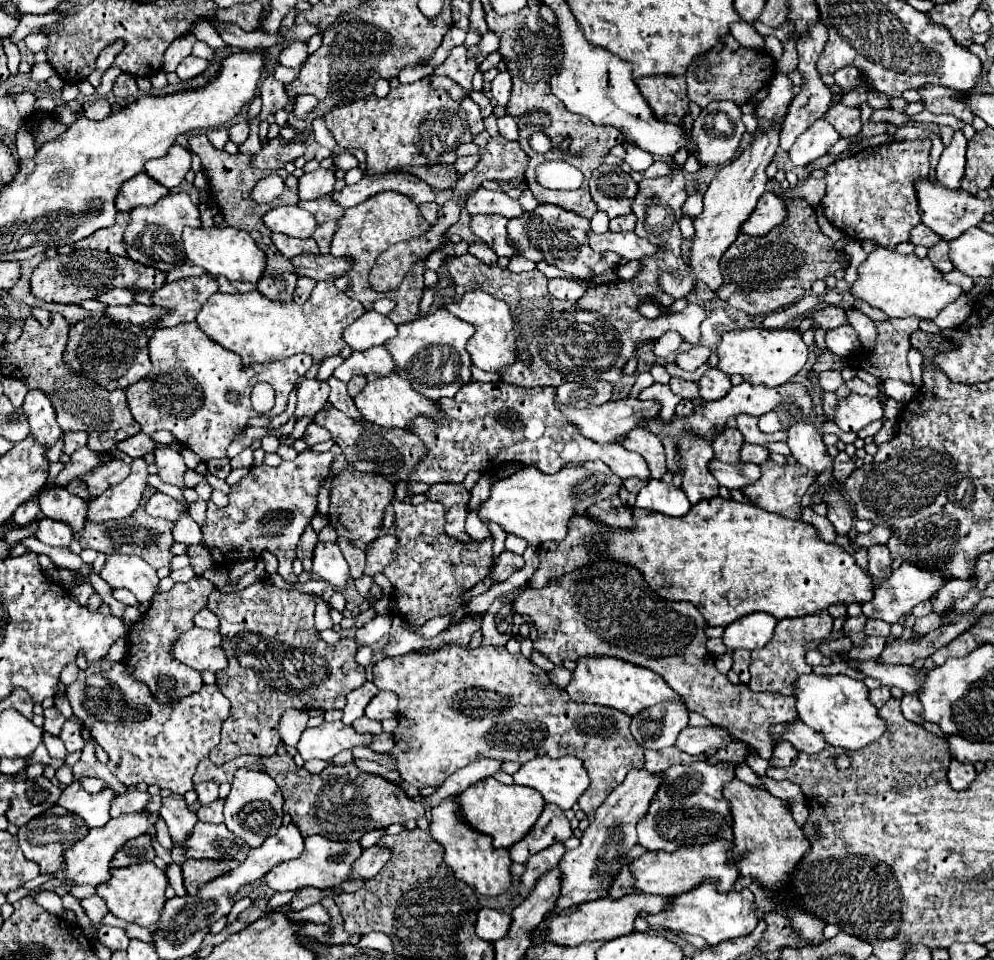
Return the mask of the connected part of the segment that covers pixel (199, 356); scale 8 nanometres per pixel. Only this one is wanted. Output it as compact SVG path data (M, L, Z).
M196 322L156 330L148 342L148 352L152 360L150 374L132 388L126 388L130 412L144 434L166 430L202 460L224 458L226 448L246 428L248 420L260 416L250 404L250 392L256 382L268 382L274 386L276 404L264 414L266 418L274 418L286 410L294 380L306 374L312 366L312 358L308 358L308 354L296 354L292 358L268 364L244 366L236 352L220 348L212 342L196 326Z

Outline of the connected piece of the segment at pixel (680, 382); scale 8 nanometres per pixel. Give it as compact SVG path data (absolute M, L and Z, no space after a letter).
M672 376L672 378L670 378L670 388L672 388L674 394L680 394L680 396L684 396L684 398L688 398L688 400L700 396L698 384L696 384L696 382L690 382L690 380L684 380L684 378L680 378L680 376Z

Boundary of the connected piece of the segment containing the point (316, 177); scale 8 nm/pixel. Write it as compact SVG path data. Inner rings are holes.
M332 164L330 168L318 166L316 170L304 174L300 178L300 200L316 200L334 190L336 182L336 166Z

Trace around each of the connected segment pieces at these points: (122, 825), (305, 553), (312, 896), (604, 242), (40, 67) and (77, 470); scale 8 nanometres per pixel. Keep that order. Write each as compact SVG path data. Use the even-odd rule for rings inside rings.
M136 812L136 814L122 814L120 818L112 818L106 826L102 828L92 828L86 838L78 840L72 848L68 848L64 852L64 878L70 880L72 884L90 884L90 886L98 886L108 882L110 878L110 860L116 854L116 850L120 850L120 846L124 846L124 842L142 836L148 832L150 826L156 826L158 816L150 814L146 816L144 812Z
M308 526L304 530L304 534L300 536L300 542L298 542L298 548L296 548L296 554L302 560L306 572L312 572L312 550L314 550L316 542L318 542L318 536L316 536L314 528Z
M306 886L306 888L296 890L296 896L290 900L290 908L294 912L298 912L298 910L304 910L304 908L320 902L322 898L328 898L328 896L334 896L334 890L316 890L312 886Z
M588 232L588 244L594 252L614 252L626 260L640 260L644 256L656 254L656 246L646 242L644 238L636 236L634 232L606 232L606 234L594 234Z
M44 62L44 64L34 64L34 66L32 66L30 78L36 80L36 82L46 82L52 74L54 74L54 70L48 66L48 62Z
M84 446L84 448L80 448L78 452L72 454L70 462L68 462L68 464L64 466L64 470L56 476L54 486L62 486L62 488L66 488L74 478L78 478L78 476L82 476L82 474L94 470L96 466L100 466L100 458L98 458L98 454L92 452L92 450L88 450L88 448Z

